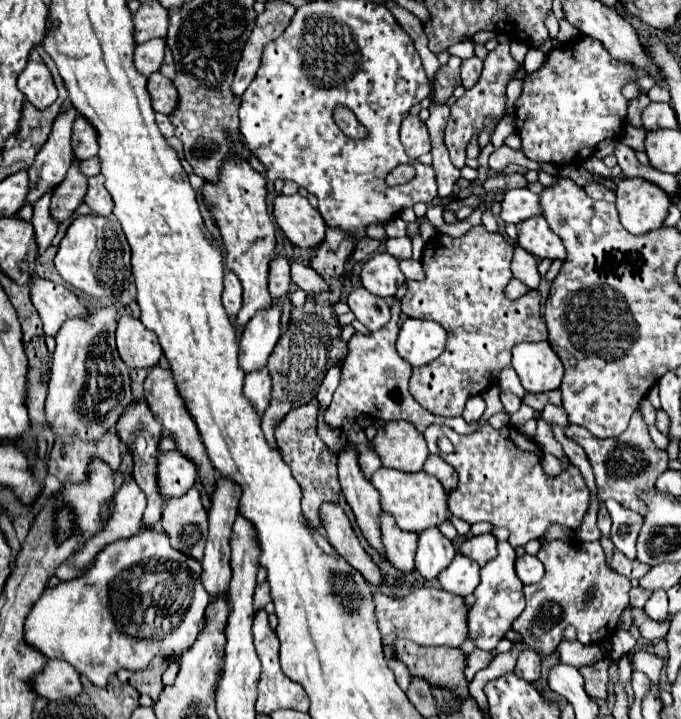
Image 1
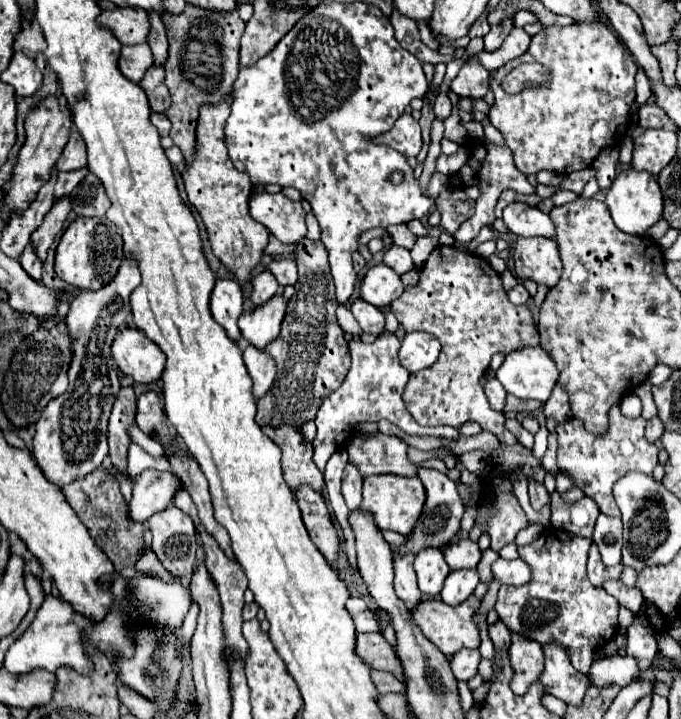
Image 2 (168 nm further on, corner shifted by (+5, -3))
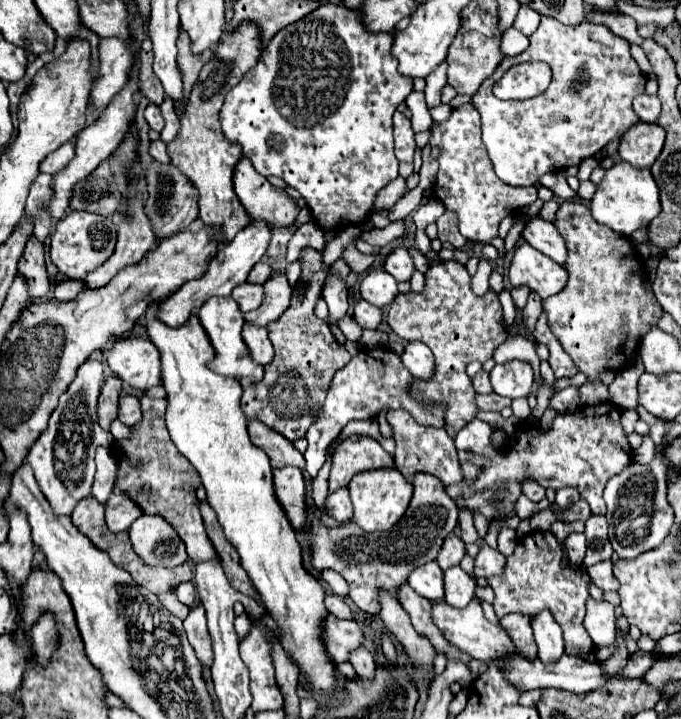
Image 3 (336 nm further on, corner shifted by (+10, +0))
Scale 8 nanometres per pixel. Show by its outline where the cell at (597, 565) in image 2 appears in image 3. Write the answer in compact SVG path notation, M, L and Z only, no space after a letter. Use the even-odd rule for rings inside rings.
M570 534L566 538L566 550L568 550L568 560L572 566L582 566L584 554L586 554L586 538L584 534Z

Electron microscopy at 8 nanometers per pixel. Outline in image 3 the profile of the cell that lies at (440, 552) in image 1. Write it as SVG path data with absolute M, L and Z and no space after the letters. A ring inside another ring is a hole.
M436 560L414 568L408 576L408 584L424 598L428 600L442 600L444 588L442 588L442 570Z

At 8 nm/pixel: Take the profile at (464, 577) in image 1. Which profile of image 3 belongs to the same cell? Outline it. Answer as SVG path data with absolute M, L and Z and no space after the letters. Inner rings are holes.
M460 566L444 572L444 600L454 608L464 608L474 596L476 580L470 578Z

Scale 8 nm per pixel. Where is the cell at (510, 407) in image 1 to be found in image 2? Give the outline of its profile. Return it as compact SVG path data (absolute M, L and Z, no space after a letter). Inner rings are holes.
M495 377L487 379L487 383L485 383L485 395L487 395L487 399L489 399L489 403L491 403L491 407L493 407L493 409L503 411L507 391L503 389L503 385L501 385Z

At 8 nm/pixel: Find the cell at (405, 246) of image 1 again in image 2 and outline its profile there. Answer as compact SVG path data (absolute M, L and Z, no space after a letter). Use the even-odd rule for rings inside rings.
M391 245L391 247L385 251L383 263L389 265L397 275L403 275L403 273L407 273L407 271L413 269L413 261L411 261L409 251L403 249L403 247L397 247L397 245Z

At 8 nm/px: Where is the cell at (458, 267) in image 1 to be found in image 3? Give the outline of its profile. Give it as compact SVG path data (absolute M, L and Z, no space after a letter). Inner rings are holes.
M440 260L430 264L428 272L424 274L426 284L424 292L408 292L398 294L396 300L390 304L388 310L388 326L402 338L402 340L422 340L434 354L434 374L430 380L414 378L410 382L410 392L416 400L438 402L446 404L444 412L444 430L454 438L458 430L476 418L476 392L472 388L472 380L466 374L468 362L486 362L492 358L496 346L506 342L512 336L518 336L518 326L512 328L504 322L502 306L498 302L498 294L488 288L484 296L476 296L472 292L470 280L472 276L464 268L464 264L456 260Z

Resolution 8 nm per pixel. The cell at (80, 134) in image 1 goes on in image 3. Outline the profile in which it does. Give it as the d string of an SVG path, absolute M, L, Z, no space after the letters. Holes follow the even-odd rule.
M66 142L64 146L60 146L56 152L52 152L50 156L46 156L46 160L40 164L40 172L46 174L58 174L60 170L64 170L68 166L68 162L76 156L74 150L74 142Z

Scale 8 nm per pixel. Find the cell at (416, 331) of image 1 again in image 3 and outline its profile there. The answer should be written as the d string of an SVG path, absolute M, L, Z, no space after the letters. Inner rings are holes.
M408 342L404 352L400 354L402 364L410 370L416 378L430 378L434 370L434 356L432 350L424 342Z

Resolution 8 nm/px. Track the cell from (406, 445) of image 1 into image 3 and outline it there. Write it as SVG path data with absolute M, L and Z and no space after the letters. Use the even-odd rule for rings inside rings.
M350 436L336 452L330 472L330 492L346 486L354 474L374 468L394 468L392 456L370 436Z

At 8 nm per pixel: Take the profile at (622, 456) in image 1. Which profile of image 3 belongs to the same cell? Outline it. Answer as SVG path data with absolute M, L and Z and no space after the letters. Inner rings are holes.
M610 402L580 406L576 412L558 414L546 434L534 432L534 428L528 428L528 422L524 422L508 440L504 454L502 450L494 450L490 446L490 424L482 420L468 422L458 432L454 442L456 448L474 450L486 456L488 462L472 486L462 482L446 486L446 490L458 506L466 506L470 508L470 512L480 510L488 520L514 514L514 502L520 496L520 482L528 474L534 476L544 488L578 488L580 496L590 504L594 514L606 514L606 504L602 498L606 482L634 462L634 448L630 446L628 436L622 428L620 408Z

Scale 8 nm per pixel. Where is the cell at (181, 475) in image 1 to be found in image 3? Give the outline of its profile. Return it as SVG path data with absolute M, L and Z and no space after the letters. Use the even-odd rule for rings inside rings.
M122 492L112 494L106 502L106 524L112 532L128 530L138 516L142 516L142 508Z

